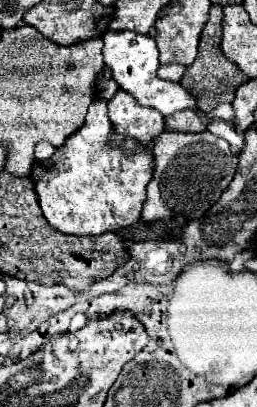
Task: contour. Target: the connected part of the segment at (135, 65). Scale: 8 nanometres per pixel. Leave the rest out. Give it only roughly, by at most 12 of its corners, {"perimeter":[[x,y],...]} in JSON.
{"perimeter":[[104,33],[116,85],[162,115],[196,109],[180,83],[158,79],[150,35]]}

